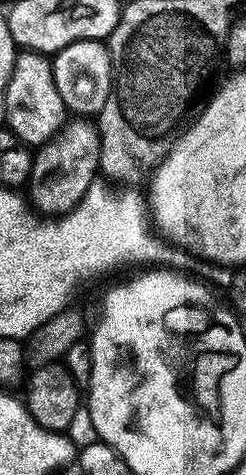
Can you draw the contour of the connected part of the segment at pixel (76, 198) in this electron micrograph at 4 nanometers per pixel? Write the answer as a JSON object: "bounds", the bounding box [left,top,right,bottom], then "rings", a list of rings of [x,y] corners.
{"bounds":[25,117,99,217],"rings":[[[75,117],[54,139],[34,152],[25,195],[40,216],[60,217],[78,205],[99,174],[99,128],[86,118]]]}

